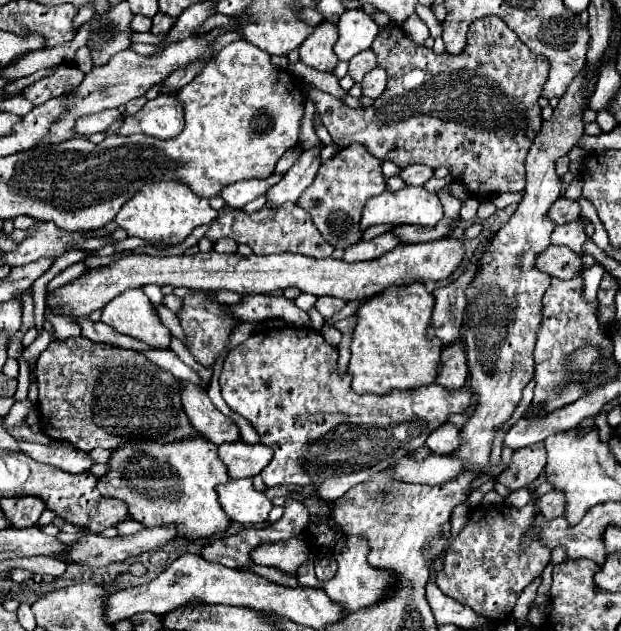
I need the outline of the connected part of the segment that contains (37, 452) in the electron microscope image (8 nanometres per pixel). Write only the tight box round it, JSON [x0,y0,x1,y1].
[17,440,93,474]

